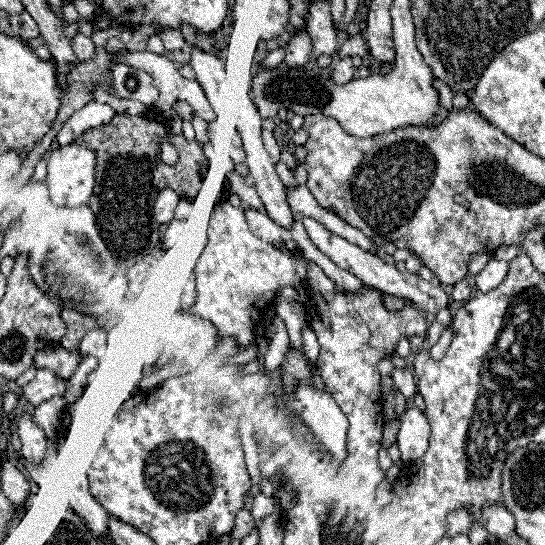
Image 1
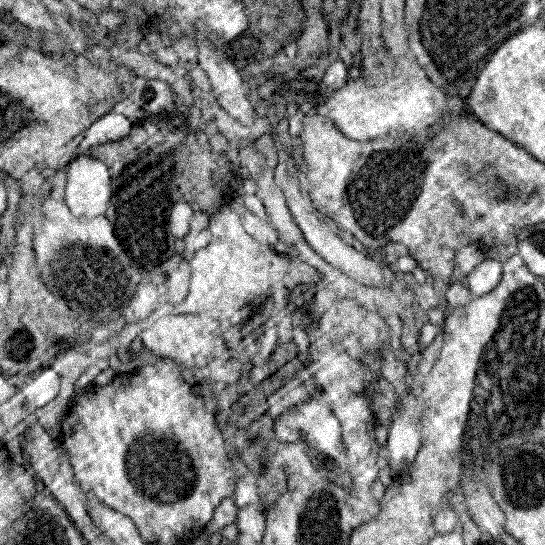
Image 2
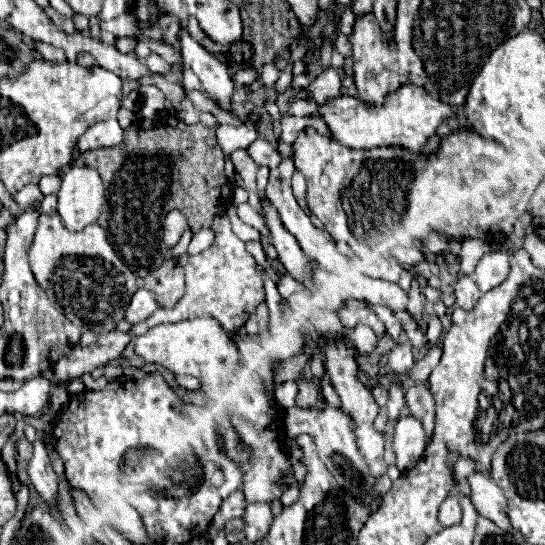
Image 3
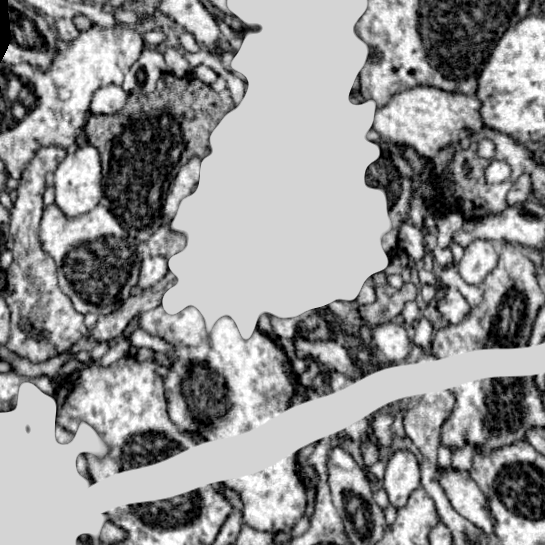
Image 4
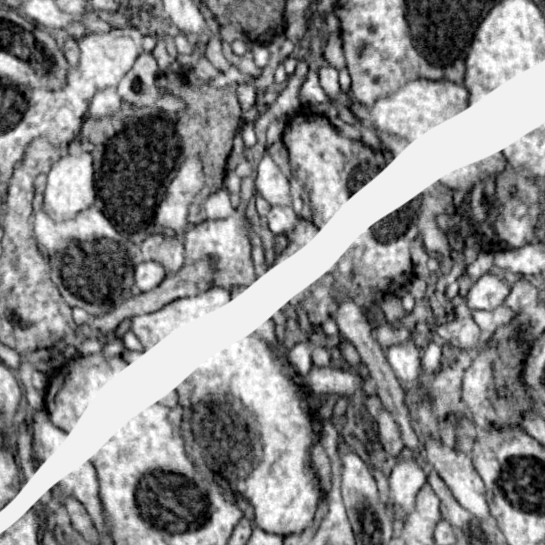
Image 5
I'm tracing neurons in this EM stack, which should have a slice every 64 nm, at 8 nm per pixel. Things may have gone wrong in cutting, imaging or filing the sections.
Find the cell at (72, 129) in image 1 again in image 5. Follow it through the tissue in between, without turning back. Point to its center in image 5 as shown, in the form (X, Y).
(107, 102)

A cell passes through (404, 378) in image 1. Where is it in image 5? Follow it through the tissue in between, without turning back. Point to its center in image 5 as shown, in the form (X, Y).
(405, 359)

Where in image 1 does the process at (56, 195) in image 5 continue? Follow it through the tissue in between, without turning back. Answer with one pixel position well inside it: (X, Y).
(72, 169)

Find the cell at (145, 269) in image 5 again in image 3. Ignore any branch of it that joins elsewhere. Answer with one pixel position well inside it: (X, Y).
(143, 305)

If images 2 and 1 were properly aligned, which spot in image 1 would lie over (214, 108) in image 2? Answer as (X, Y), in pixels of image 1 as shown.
(199, 97)

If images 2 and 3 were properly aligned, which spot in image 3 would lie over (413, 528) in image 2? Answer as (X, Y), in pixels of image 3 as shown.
(420, 521)

